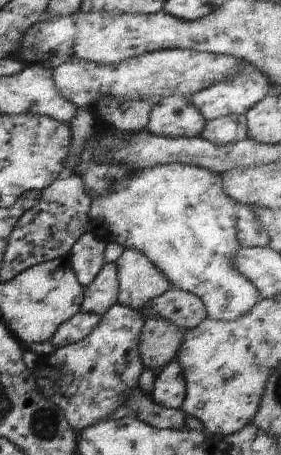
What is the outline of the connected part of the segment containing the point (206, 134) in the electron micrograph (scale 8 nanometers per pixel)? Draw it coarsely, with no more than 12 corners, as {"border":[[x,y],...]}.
{"border":[[244,115],[207,121],[202,134],[212,144],[248,137]]}

